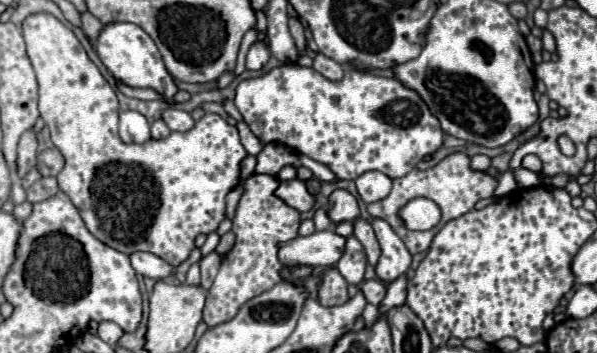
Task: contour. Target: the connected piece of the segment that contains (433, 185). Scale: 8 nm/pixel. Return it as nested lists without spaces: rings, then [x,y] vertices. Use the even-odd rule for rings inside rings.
[[[455,152],[455,154],[449,154],[447,158],[443,158],[437,166],[429,168],[429,170],[411,170],[407,176],[401,176],[401,178],[395,178],[393,180],[393,190],[389,192],[387,198],[379,200],[379,202],[373,202],[367,206],[369,214],[371,216],[379,216],[383,220],[389,222],[389,226],[395,230],[395,234],[405,242],[407,250],[411,254],[419,254],[419,252],[425,252],[429,246],[431,246],[431,240],[433,236],[453,218],[459,218],[463,214],[467,214],[469,210],[473,210],[475,202],[481,200],[481,198],[489,198],[493,196],[497,188],[497,178],[489,176],[487,172],[477,172],[471,168],[471,158],[465,154],[465,152]],[[417,196],[425,196],[429,200],[435,200],[435,204],[441,208],[443,216],[441,216],[441,222],[431,228],[431,230],[425,230],[425,232],[413,232],[413,230],[407,230],[401,216],[399,216],[399,210],[411,200],[411,198],[417,198]]]

